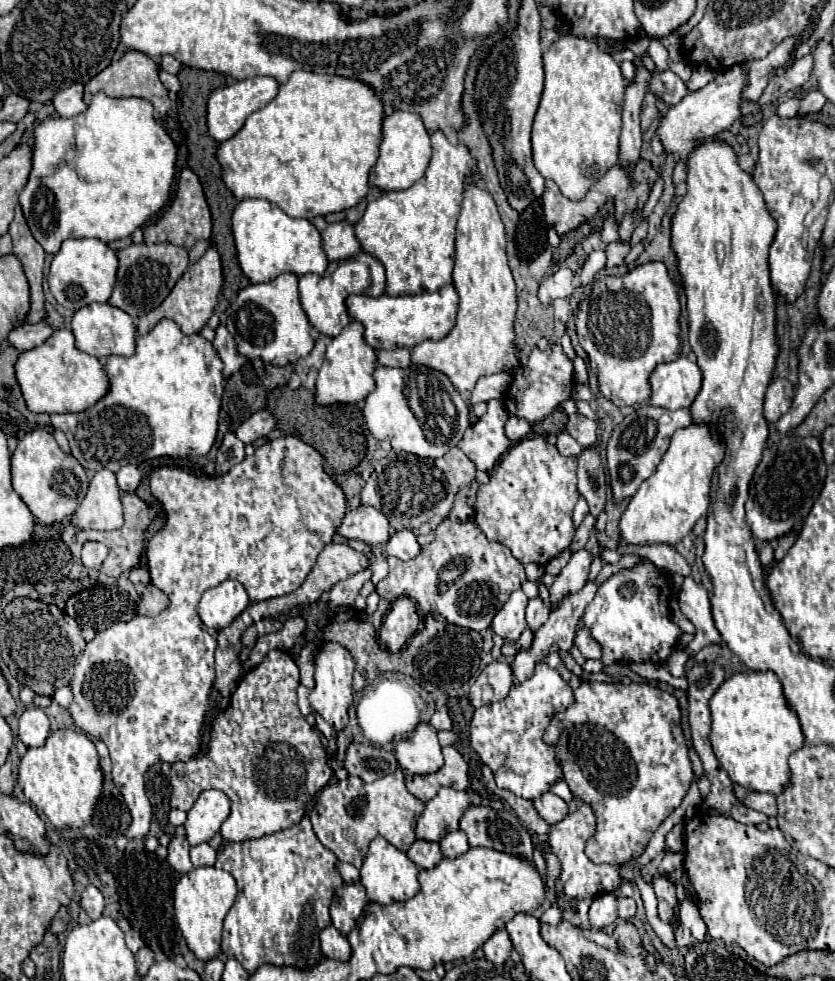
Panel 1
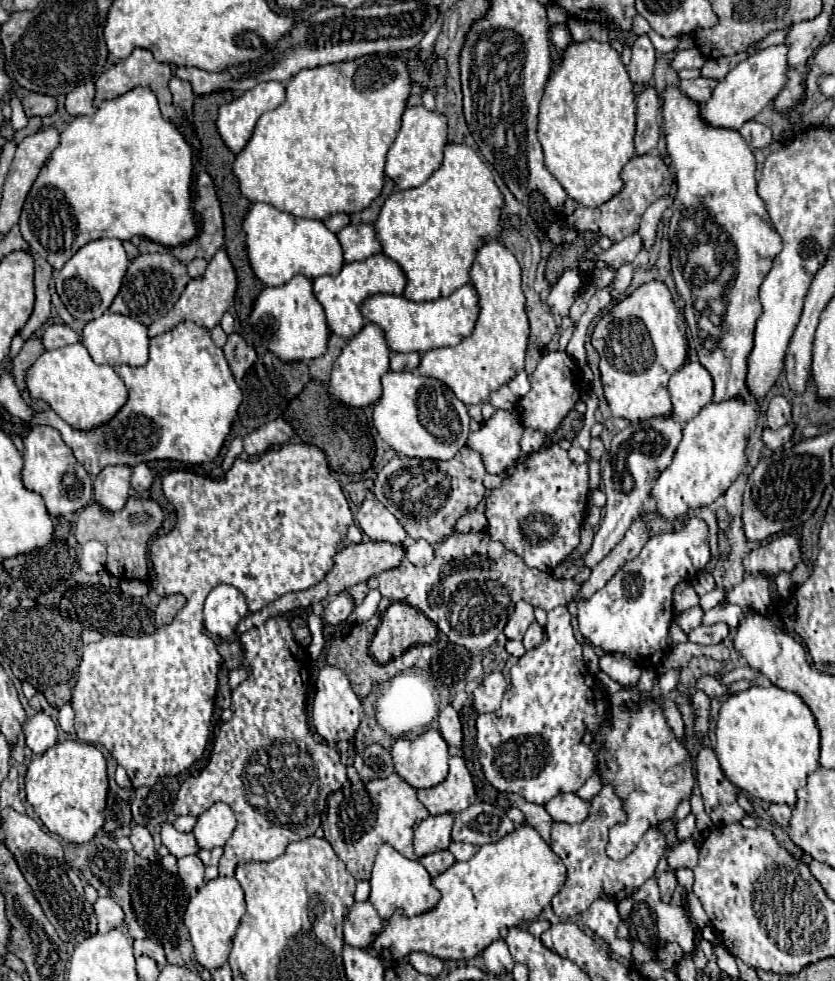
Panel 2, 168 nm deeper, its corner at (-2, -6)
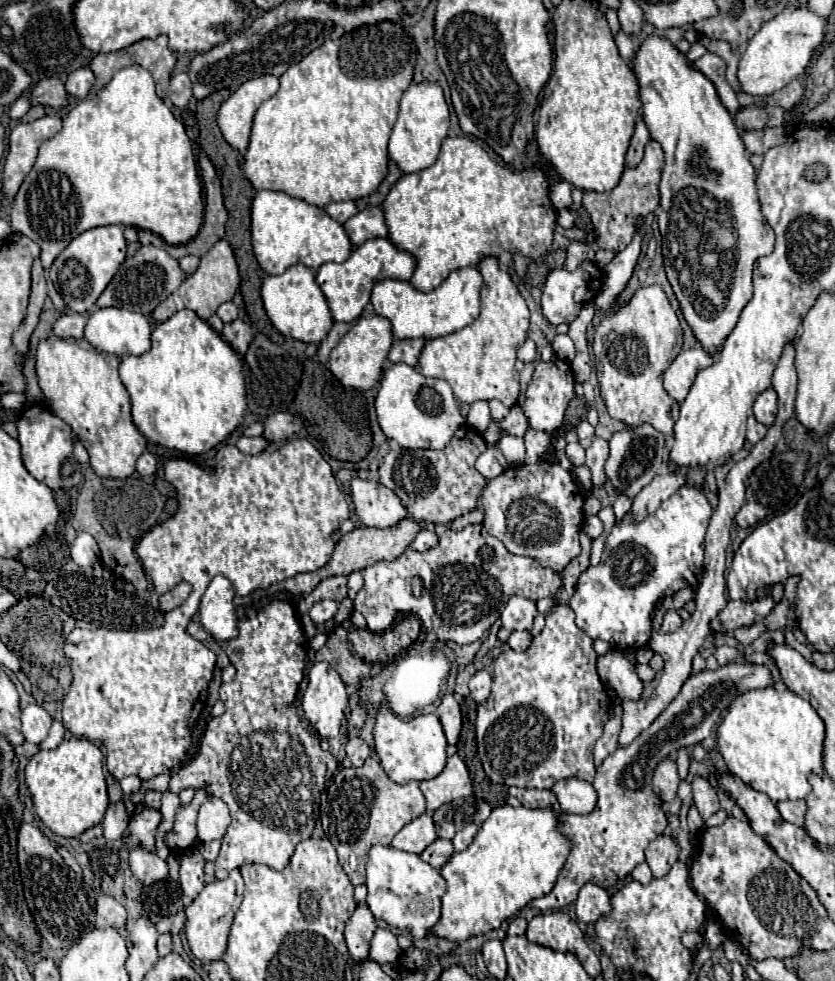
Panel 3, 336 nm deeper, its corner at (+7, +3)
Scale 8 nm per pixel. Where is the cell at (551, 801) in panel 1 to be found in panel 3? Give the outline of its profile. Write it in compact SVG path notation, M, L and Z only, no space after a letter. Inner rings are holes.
M566 778L562 782L556 782L552 786L552 792L566 814L588 814L596 806L596 792L592 784L578 778Z

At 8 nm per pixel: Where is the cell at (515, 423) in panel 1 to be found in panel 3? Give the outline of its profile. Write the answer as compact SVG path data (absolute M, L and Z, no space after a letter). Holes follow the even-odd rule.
M528 428L524 434L524 444L526 444L526 462L538 462L550 446L550 436L546 432Z

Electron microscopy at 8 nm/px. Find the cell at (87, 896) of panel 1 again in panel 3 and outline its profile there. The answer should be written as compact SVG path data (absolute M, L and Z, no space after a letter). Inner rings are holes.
M96 896L96 926L98 928L120 928L126 924L126 910L112 896Z

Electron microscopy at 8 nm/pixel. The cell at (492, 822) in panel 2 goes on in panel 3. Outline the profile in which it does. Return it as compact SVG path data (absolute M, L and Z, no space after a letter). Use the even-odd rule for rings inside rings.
M476 796L470 798L458 798L454 802L448 802L446 806L440 806L434 810L432 818L436 824L438 838L454 838L462 826L468 824L484 824L484 820L490 816L492 806L486 800L478 800Z

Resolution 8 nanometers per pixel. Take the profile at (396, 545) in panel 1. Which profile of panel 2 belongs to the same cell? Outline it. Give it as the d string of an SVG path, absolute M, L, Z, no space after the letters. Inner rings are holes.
M423 539L409 543L409 547L405 549L405 557L413 565L427 565L427 563L431 563L433 555L435 555L433 547L427 541L423 541Z

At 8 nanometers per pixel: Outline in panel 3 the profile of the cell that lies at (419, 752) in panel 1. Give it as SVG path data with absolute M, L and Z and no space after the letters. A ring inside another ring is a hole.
M382 708L376 716L374 744L384 772L398 784L434 778L446 766L446 736L436 714L420 714L410 720L402 720L390 710Z

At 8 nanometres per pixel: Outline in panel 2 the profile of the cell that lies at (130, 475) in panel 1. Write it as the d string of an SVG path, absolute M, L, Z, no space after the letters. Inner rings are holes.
M139 463L135 469L133 469L133 477L131 477L131 487L135 491L147 491L153 483L153 473L151 469L145 465L145 463Z

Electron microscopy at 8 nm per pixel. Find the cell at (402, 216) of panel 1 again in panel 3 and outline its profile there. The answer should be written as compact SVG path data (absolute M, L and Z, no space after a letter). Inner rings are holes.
M466 136L446 138L434 166L416 174L404 174L382 202L388 240L402 252L410 252L416 260L416 270L410 284L420 292L432 292L454 270L476 266L482 256L500 252L522 252L528 258L540 258L548 252L554 236L556 210L548 200L548 182L540 170L512 172L508 166L496 164L484 148L476 146Z

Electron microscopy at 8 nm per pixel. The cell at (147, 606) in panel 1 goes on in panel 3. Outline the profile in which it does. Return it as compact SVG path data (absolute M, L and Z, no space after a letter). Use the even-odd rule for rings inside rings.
M180 582L176 588L172 588L170 592L162 594L160 600L158 600L160 612L170 612L170 610L174 610L176 606L180 606L180 604L188 598L190 590L192 590L192 586L190 586L188 582Z

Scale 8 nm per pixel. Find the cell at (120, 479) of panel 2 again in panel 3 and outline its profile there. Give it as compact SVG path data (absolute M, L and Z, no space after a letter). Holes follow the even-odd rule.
M84 338L42 340L36 348L36 376L46 396L46 404L62 418L90 454L90 466L100 478L128 478L138 456L146 448L146 438L130 418L130 396L118 376L120 358L94 350Z

